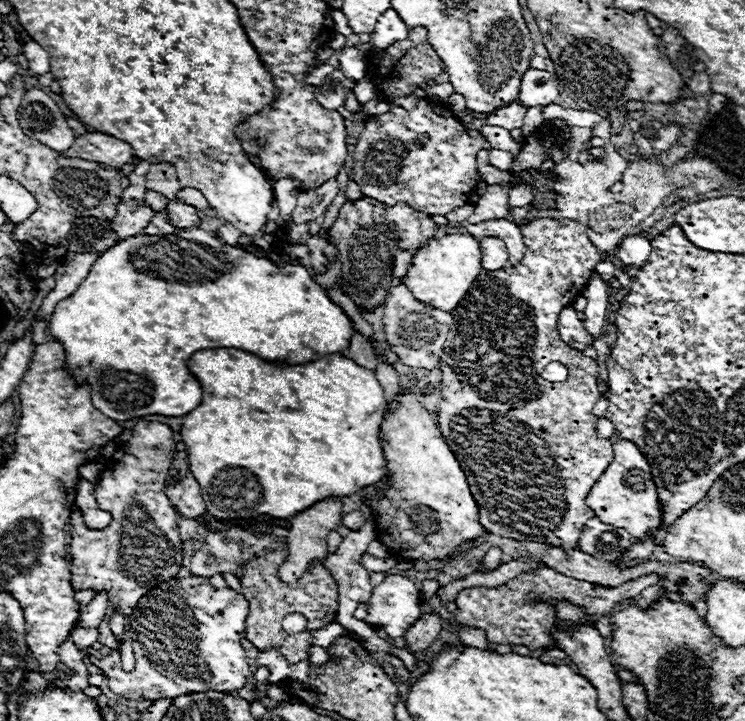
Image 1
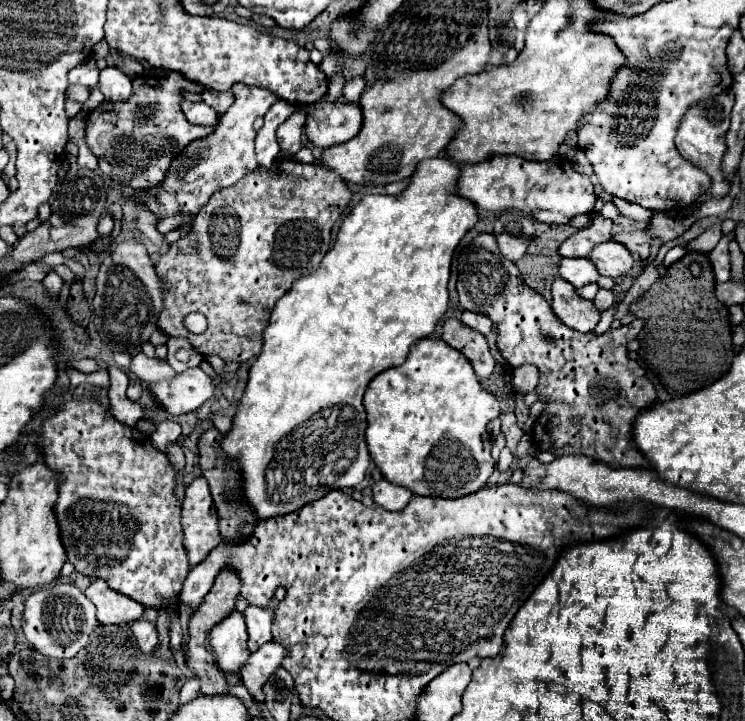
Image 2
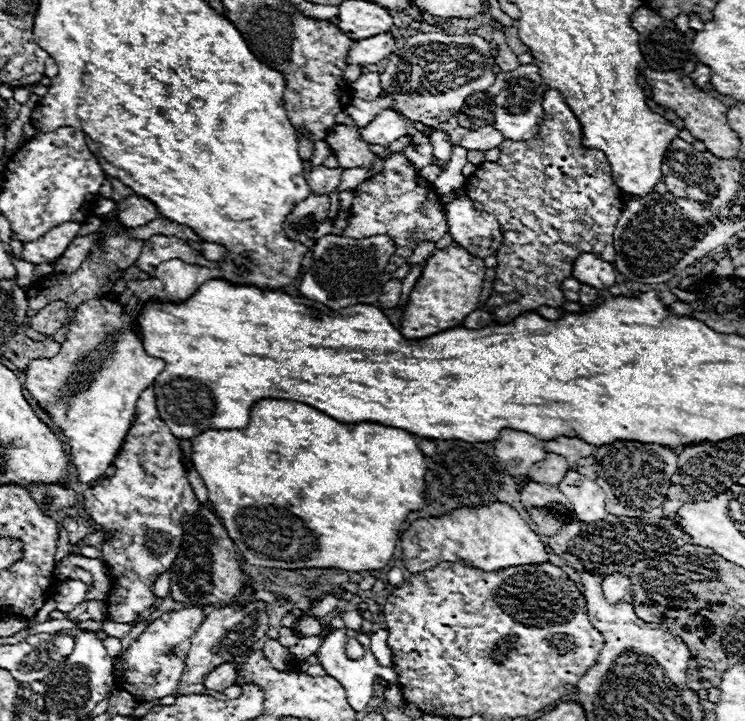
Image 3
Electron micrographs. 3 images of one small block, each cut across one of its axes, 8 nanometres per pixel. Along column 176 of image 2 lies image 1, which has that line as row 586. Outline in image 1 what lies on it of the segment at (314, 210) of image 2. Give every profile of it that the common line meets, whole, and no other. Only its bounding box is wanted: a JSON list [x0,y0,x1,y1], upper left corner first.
[240,548,338,664]

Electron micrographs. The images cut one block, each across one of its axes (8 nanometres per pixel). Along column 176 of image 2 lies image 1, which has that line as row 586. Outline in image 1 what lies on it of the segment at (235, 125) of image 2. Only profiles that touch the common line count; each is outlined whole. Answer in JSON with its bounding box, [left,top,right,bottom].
[84,576,252,700]

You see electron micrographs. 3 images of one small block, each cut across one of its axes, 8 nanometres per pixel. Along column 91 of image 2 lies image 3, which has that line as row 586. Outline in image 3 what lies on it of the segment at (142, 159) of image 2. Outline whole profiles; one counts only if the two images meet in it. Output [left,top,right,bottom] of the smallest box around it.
[84,386,200,624]

